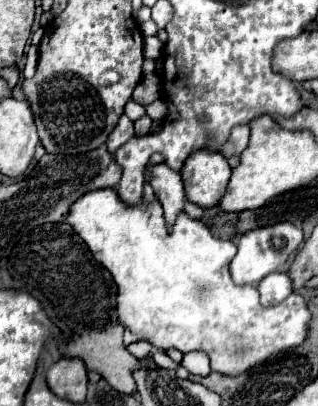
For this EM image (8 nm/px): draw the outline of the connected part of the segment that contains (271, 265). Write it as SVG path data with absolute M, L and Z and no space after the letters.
M280 222L280 224L274 224L274 226L266 226L266 228L256 228L256 230L242 234L240 242L238 242L238 254L234 256L234 260L230 264L232 280L236 284L258 286L258 282L264 276L284 268L290 254L298 248L300 242L302 242L302 230L294 224L290 224L290 222Z

